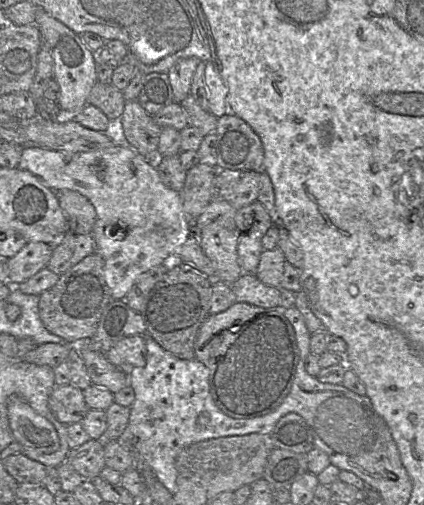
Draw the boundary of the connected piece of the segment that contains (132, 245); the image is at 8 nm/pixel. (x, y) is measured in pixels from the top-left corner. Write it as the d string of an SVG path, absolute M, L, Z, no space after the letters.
M115 143L109 148L76 153L25 145L18 168L32 173L52 191L77 191L93 204L96 211L96 221L92 229L95 252L104 259L104 279L113 299L124 299L141 274L163 264L170 254L177 254L180 246L192 233L192 221L183 210L181 192L165 186L155 168L155 162L149 161L126 143Z

